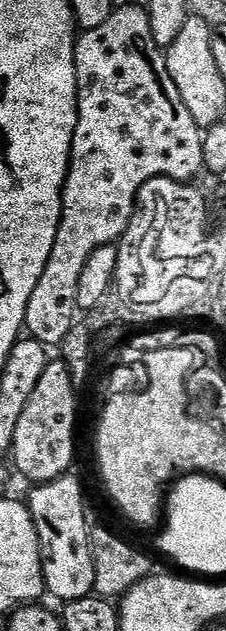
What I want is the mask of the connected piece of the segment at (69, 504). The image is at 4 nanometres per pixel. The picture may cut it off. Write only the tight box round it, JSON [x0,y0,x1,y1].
[28,473,95,603]

